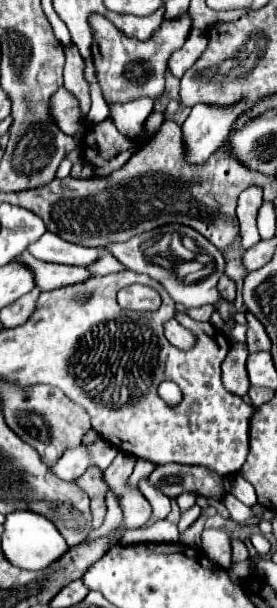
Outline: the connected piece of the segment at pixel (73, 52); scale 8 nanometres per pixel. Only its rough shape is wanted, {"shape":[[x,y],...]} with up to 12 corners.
{"shape":[[65,46],[65,88],[77,96],[81,114],[91,108],[85,60]]}

